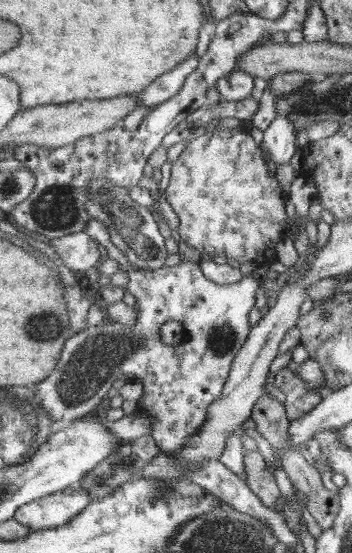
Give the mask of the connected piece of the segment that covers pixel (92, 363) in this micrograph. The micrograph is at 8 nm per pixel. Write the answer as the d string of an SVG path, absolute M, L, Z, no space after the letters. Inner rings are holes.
M188 261L155 270L143 270L135 264L125 267L119 264L119 268L129 276L126 289L136 298L134 308L139 314L137 323L125 325L106 320L101 325L75 333L67 340L54 374L35 385L36 393L40 406L46 408L54 420L54 430L65 430L73 420L91 417L95 408L107 398L107 392L115 380L125 378L129 382L142 383L145 390L142 410L148 411L154 421L151 435L162 452L174 453L186 448L184 445L191 436L200 434L211 404L221 397L229 381L235 357L250 336L250 314L255 308L260 278L252 273L237 284L220 285L207 278L200 262ZM169 320L181 322L181 326L187 330L185 339L177 346L163 342L161 336L161 326Z

